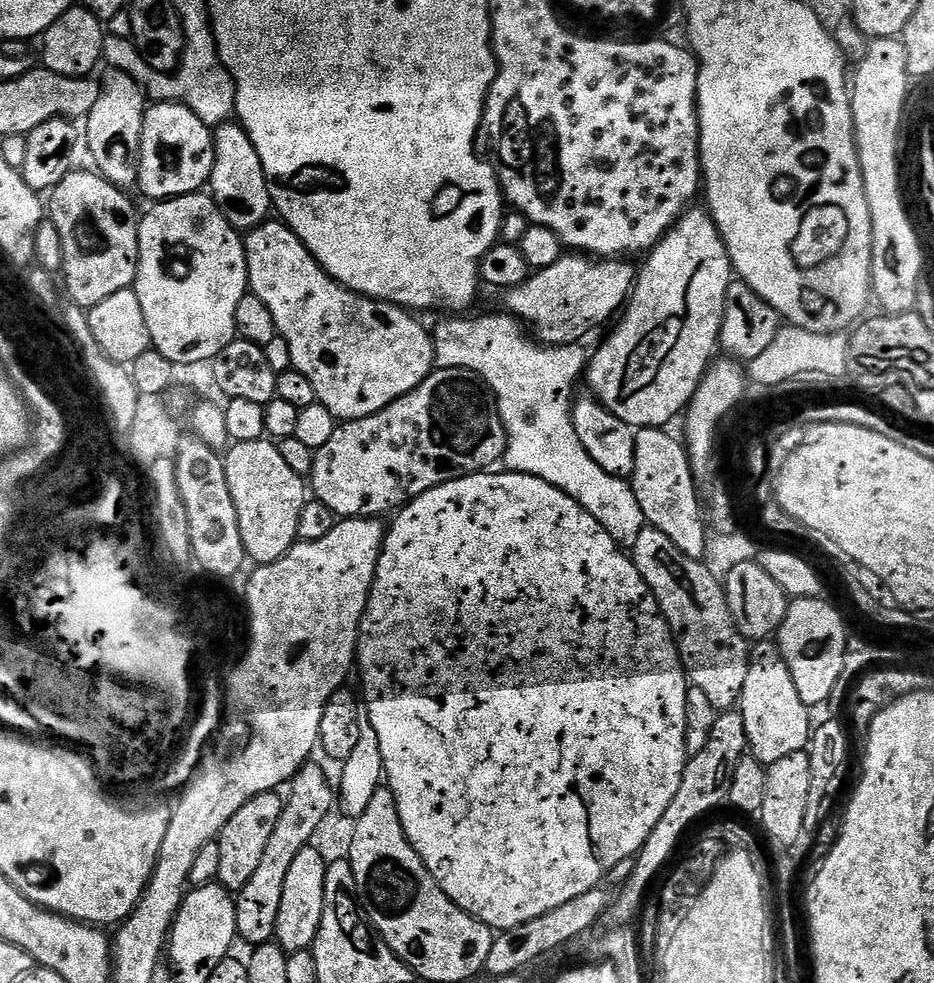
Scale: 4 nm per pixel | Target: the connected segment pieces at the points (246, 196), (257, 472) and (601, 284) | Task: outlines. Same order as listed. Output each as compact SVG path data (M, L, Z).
M229 122L215 129L214 168L210 181L210 195L222 210L233 228L251 230L269 219L273 211L272 195L268 189L268 179L262 170L262 158L258 158L258 150L254 150L254 142L250 142L250 134L239 122Z
M268 438L233 443L222 459L230 498L234 498L234 510L238 510L245 557L256 566L282 558L298 540L298 518L302 518L306 503L305 477L286 463L279 447Z
M565 254L554 266L533 271L517 288L507 289L503 296L509 309L505 309L527 326L539 343L581 343L583 336L602 327L608 319L611 321L627 305L638 272L624 263L628 262L593 258L587 254Z

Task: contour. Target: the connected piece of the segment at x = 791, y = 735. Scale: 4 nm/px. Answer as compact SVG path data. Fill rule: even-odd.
M756 646L751 649L751 663L748 666L746 682L742 686L742 694L738 701L738 711L745 720L747 747L751 755L755 756L761 764L767 766L795 757L803 753L808 747L810 739L810 724L808 728L808 716L810 709L798 698L798 690L794 686L794 678L790 678L790 670L780 661L780 649L776 646Z

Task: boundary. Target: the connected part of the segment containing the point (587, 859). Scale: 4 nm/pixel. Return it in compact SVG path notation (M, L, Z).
M485 470L485 471L483 471L483 472L475 472L475 474L473 474L473 475L472 475L472 476L463 476L463 477L462 477L462 478L458 478L458 479L457 479L457 480L451 480L451 481L450 481L450 482L446 482L446 483L445 483L445 484L443 484L443 485L442 485L442 486L434 486L434 490L426 490L426 494L422 494L422 495L421 495L421 496L419 496L419 497L418 497L418 498L414 498L414 499L413 499L413 500L412 500L412 501L411 501L411 502L409 502L409 503L408 503L408 505L407 505L407 506L405 506L405 507L404 507L404 508L402 508L402 509L400 509L400 511L399 511L399 512L397 512L397 513L395 513L395 516L394 516L394 519L393 519L393 520L396 520L396 521L394 521L394 522L393 522L393 524L392 524L392 525L391 525L391 524L390 524L390 523L389 523L389 524L388 524L388 525L387 525L387 528L386 528L386 531L385 531L385 533L384 533L384 549L383 549L383 550L381 550L381 552L380 552L380 561L379 561L379 562L378 562L378 566L377 566L377 567L376 567L376 577L375 577L375 578L374 578L374 582L373 582L373 583L372 583L372 593L371 593L371 594L370 594L370 598L369 598L369 599L368 599L368 605L367 605L367 606L366 606L366 610L365 610L365 611L364 611L364 617L363 617L363 618L362 618L362 622L361 622L361 623L360 623L360 643L359 643L359 644L357 644L357 646L356 646L356 664L357 664L357 665L358 665L358 672L359 672L359 668L360 668L360 684L361 684L361 686L362 686L362 687L364 687L364 692L363 692L363 691L362 691L362 705L364 705L364 706L365 706L365 708L366 708L366 709L367 709L367 710L368 710L368 711L369 711L369 714L370 714L370 723L371 723L371 725L372 725L372 726L374 726L374 731L375 731L375 733L376 733L376 734L378 734L378 741L379 741L379 745L380 745L380 746L381 746L381 752L382 752L382 762L383 762L383 763L384 763L384 766L383 766L383 779L384 779L384 780L385 780L385 781L386 781L386 787L388 787L388 789L390 789L390 790L391 790L391 792L392 792L392 793L393 793L393 794L394 794L394 802L395 802L395 803L396 803L396 809L397 809L397 810L398 810L398 818L399 818L399 819L400 819L400 821L401 821L401 822L402 822L402 830L403 830L403 831L404 831L404 833L405 833L405 834L406 834L406 838L407 838L407 839L408 839L408 841L409 841L409 842L410 842L410 846L414 846L414 850L415 850L415 851L416 851L416 853L417 853L417 854L418 854L418 858L422 858L422 862L423 862L423 863L424 863L424 865L425 865L425 866L426 866L426 870L430 870L430 874L431 874L431 875L432 875L432 877L433 877L433 878L434 878L434 879L435 879L435 880L436 880L436 881L437 881L437 882L438 882L438 886L442 886L442 890L443 890L443 891L444 891L444 893L446 893L446 894L447 894L447 896L449 896L449 897L450 897L450 898L451 898L451 899L452 899L452 900L453 900L453 902L454 902L454 903L456 903L456 904L457 904L457 905L458 905L458 907L459 907L459 908L461 908L461 909L462 909L462 911L464 911L464 912L465 912L465 913L466 913L466 914L470 914L470 915L471 915L471 916L472 916L472 918L473 918L473 920L481 920L481 922L482 922L482 923L484 923L484 924L485 924L485 925L486 925L486 926L488 926L488 927L490 927L490 928L492 928L492 929L493 929L493 930L495 930L495 931L496 931L496 932L497 932L497 933L504 933L504 932L508 932L508 931L510 931L510 930L511 930L511 929L512 929L512 928L516 928L516 927L520 927L520 926L522 926L522 925L523 925L523 924L524 924L524 923L530 923L530 921L532 921L532 920L534 920L534 919L538 919L538 918L542 918L542 917L543 917L543 916L544 916L544 915L546 915L546 914L547 914L547 913L548 913L548 912L552 912L552 911L554 911L554 910L558 910L558 908L559 908L559 907L562 907L562 906L564 906L564 905L566 905L566 904L567 904L567 903L568 903L568 902L570 902L570 901L571 901L571 900L572 900L572 899L574 899L574 898L578 898L578 896L579 896L579 895L584 895L584 894L586 894L586 892L587 892L587 891L594 891L594 890L596 890L596 889L599 889L599 888L600 888L600 887L601 887L601 885L603 885L603 884L604 884L604 883L605 883L605 880L606 880L606 877L607 877L607 874L608 874L608 872L609 872L609 871L610 871L610 870L614 870L614 866L618 866L618 862L619 862L619 861L620 861L620 860L621 860L621 858L623 858L623 857L624 857L624 855L625 855L625 854L626 854L626 852L625 852L625 849L620 849L620 840L621 840L621 842L622 842L622 843L624 843L624 844L628 844L628 848L627 848L627 851L628 851L628 852L629 852L629 853L632 853L632 854L636 854L636 853L639 853L639 851L638 851L638 850L639 850L639 848L640 848L640 847L641 847L641 848L642 848L642 849L643 849L643 848L644 848L644 847L645 847L645 845L647 845L647 842L648 842L648 839L650 839L650 837L651 837L651 834L652 834L652 832L653 832L653 831L654 831L654 830L655 830L655 827L656 827L656 826L658 826L658 822L659 822L659 819L660 819L660 818L662 818L662 816L663 816L663 814L664 814L664 813L666 813L666 808L667 808L667 806L668 806L668 805L669 805L669 804L670 804L670 802L672 802L672 801L673 801L673 799L674 799L674 796L675 796L675 794L676 794L676 793L678 793L678 788L679 788L679 787L680 787L680 785L681 785L681 783L682 783L682 776L683 776L683 770L684 770L684 767L686 767L686 766L687 766L687 764L688 764L688 759L689 759L689 754L688 754L688 751L687 751L687 750L686 750L686 694L687 694L687 693L688 693L688 690L689 690L689 687L690 687L690 681L689 681L689 679L688 679L688 677L687 677L687 675L686 675L686 673L685 673L685 670L684 670L684 663L683 663L683 662L681 662L681 660L680 660L680 651L678 651L678 650L677 650L677 648L676 648L676 640L675 640L675 639L674 639L674 637L673 637L673 636L672 636L672 631L671 631L671 630L670 630L670 629L668 629L668 623L667 623L667 622L666 622L666 618L665 618L665 617L664 617L664 615L663 615L663 614L661 614L661 613L660 613L660 607L659 607L659 606L658 606L658 602L657 602L657 601L656 601L656 599L655 599L655 598L654 598L654 594L653 594L653 593L652 593L652 591L651 591L651 590L650 590L650 586L646 586L646 582L645 582L645 581L644 581L644 579L643 579L643 578L642 578L642 574L638 574L638 570L637 570L637 569L636 569L636 564L635 564L635 563L634 563L634 562L633 562L633 561L632 561L632 558L631 558L631 555L629 555L629 553L628 553L628 552L627 552L627 551L625 551L625 549L623 549L623 548L621 548L621 547L620 547L620 545L619 545L619 544L616 544L616 543L615 543L615 542L614 542L614 538L613 538L613 537L612 537L612 536L611 536L611 534L610 534L610 533L609 533L609 532L607 532L607 531L606 531L606 529L605 529L605 528L604 528L604 527L602 527L602 525L601 525L601 524L600 524L600 523L599 523L599 522L597 522L597 520L595 520L595 519L594 519L594 518L593 518L593 517L592 517L592 515L590 515L590 513L588 513L588 511L586 511L586 509L584 509L584 508L583 508L583 506L581 506L581 504L579 504L579 503L578 503L578 502L574 502L574 498L570 498L570 497L569 497L569 496L568 496L568 495L567 495L567 494L565 494L565 493L564 493L564 492L563 492L563 491L562 491L562 490L558 490L558 489L557 489L557 488L555 488L555 487L554 487L554 486L550 486L550 482L542 482L542 478L534 478L534 477L533 477L533 476L527 476L527 475L526 475L526 474L522 474L522 473L521 473L521 472L510 472L510 471L507 471L507 470Z

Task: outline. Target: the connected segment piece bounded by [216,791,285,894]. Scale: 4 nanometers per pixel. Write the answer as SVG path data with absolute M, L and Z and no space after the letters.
M275 791L250 798L250 802L246 802L246 806L242 806L242 810L238 810L238 814L234 814L234 818L230 818L230 822L226 822L221 830L218 837L220 861L216 880L229 892L238 894L258 871L262 854L266 854L266 845L270 843L270 834L274 834L278 818L282 818L284 813L285 797L280 795L279 791Z

